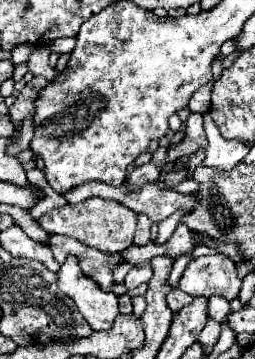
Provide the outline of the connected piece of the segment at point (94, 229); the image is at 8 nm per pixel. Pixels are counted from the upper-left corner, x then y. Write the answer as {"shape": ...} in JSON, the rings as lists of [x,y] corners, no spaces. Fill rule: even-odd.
{"shape":[[[89,197],[81,201],[79,205],[65,205],[65,207],[53,209],[45,213],[43,217],[39,217],[37,221],[49,235],[73,237],[85,243],[87,247],[95,247],[107,255],[113,255],[133,245],[137,215],[125,205],[119,205],[119,201],[105,201],[101,197]]]}

